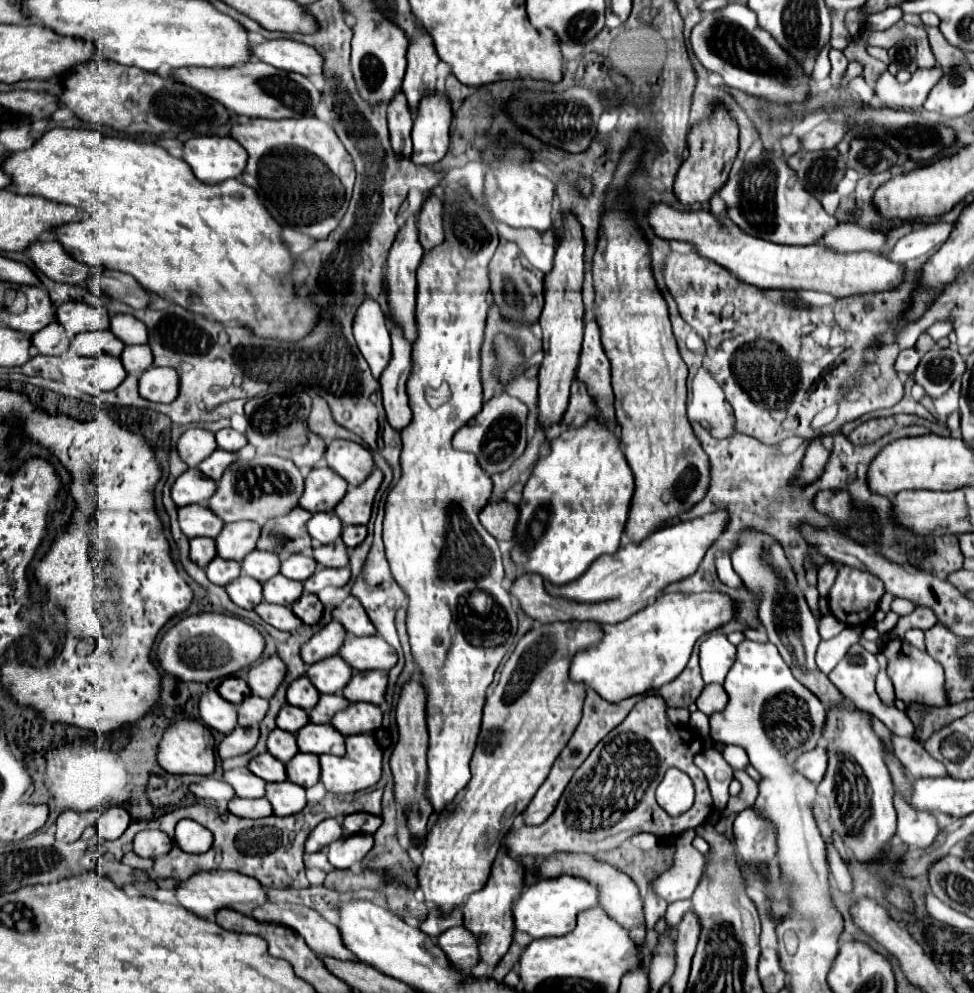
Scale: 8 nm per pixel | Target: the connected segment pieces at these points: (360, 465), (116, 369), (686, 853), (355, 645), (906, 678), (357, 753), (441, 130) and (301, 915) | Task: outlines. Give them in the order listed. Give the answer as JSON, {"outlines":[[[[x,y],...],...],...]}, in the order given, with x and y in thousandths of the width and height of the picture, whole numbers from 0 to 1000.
{"outlines":[[[[341,443],[333,457],[337,469],[349,477],[359,489],[370,489],[384,471],[382,457],[366,445]]],[[[103,356],[97,361],[70,359],[64,363],[62,373],[66,377],[68,389],[80,391],[90,397],[115,393],[129,381],[129,373],[123,361],[111,356]]],[[[704,836],[702,840],[694,844],[692,870],[684,878],[680,878],[671,888],[671,896],[684,908],[708,904],[719,888],[721,874],[723,874],[723,862],[710,852],[713,842],[715,842],[713,836]]],[[[357,638],[349,661],[363,675],[400,675],[407,671],[409,661],[398,647],[390,640],[361,640]]],[[[914,645],[906,659],[912,663],[912,683],[918,689],[920,703],[928,709],[949,709],[949,711],[973,711],[973,697],[969,691],[969,675],[967,671],[953,659],[930,645]]],[[[380,739],[357,741],[355,743],[355,759],[353,761],[331,759],[329,771],[331,771],[331,790],[335,792],[337,798],[343,798],[343,800],[370,798],[370,796],[382,794],[390,785],[390,781],[392,781],[392,755]]],[[[441,95],[431,101],[423,129],[427,165],[446,165],[456,159],[462,145],[462,123],[464,105],[458,95]]],[[[273,908],[271,912],[261,916],[261,924],[267,928],[283,928],[304,937],[314,951],[329,963],[329,965],[343,965],[343,967],[368,967],[355,951],[351,949],[349,937],[333,926],[324,916],[306,912],[306,910],[279,910]]]]}

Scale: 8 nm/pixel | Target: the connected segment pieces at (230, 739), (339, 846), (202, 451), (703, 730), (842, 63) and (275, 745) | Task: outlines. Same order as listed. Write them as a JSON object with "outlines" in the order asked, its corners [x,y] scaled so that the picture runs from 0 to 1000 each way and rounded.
{"outlines":[[[[257,731],[257,733],[240,733],[224,751],[224,759],[226,763],[240,763],[246,759],[257,757],[263,747],[267,743],[267,733],[265,731]]],[[[380,840],[353,842],[341,848],[335,854],[335,860],[343,874],[359,874],[363,868],[372,866],[382,856],[382,852],[384,852],[384,844]]],[[[195,431],[183,443],[185,461],[195,469],[201,471],[207,463],[211,463],[222,453],[222,441],[218,435],[207,431]]],[[[715,715],[710,721],[708,721],[708,729],[713,731],[713,733],[717,733],[717,737],[722,743],[728,742],[729,732],[728,732],[728,722],[723,719],[723,717],[719,717],[719,715]]],[[[852,50],[852,62],[854,62],[854,73],[852,73],[852,79],[854,79],[854,85],[856,89],[862,89],[862,83],[869,75],[869,68],[871,68],[871,60],[869,56],[864,54],[864,50]]],[[[279,735],[275,741],[275,757],[290,765],[292,769],[298,767],[306,759],[306,749],[304,749],[304,739],[294,737],[294,735]]]]}

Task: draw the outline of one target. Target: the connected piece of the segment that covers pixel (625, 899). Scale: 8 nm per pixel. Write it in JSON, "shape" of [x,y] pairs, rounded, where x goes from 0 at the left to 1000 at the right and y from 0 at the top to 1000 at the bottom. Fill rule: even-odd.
{"shape":[[[567,860],[563,864],[550,864],[550,876],[554,884],[571,884],[575,880],[587,880],[602,884],[616,896],[616,912],[639,933],[645,933],[649,937],[649,945],[653,949],[659,949],[663,939],[661,939],[661,918],[659,918],[659,904],[655,900],[653,890],[637,876],[630,872],[616,868],[604,860]]]}

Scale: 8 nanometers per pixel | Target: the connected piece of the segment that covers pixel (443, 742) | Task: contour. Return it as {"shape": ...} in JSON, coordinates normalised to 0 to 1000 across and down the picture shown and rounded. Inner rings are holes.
{"shape":[[[474,185],[474,187],[464,187],[464,189],[458,189],[456,191],[456,199],[454,199],[454,205],[456,205],[456,244],[448,250],[444,250],[441,254],[435,256],[431,268],[429,268],[429,302],[427,302],[427,322],[429,322],[429,342],[427,346],[423,348],[423,377],[419,379],[419,385],[417,385],[417,395],[419,395],[419,401],[421,401],[421,411],[423,411],[423,425],[421,429],[417,429],[413,433],[413,459],[411,459],[411,465],[413,465],[413,481],[411,485],[402,491],[402,495],[398,497],[398,506],[396,506],[396,520],[394,520],[394,550],[396,550],[396,562],[398,562],[398,568],[400,568],[400,574],[402,574],[402,580],[405,584],[409,586],[409,590],[417,596],[421,608],[419,608],[419,620],[417,620],[417,632],[419,632],[419,640],[421,640],[421,651],[423,651],[423,661],[431,673],[431,679],[433,679],[433,691],[437,695],[437,727],[439,727],[439,737],[441,737],[441,753],[439,753],[439,777],[441,777],[441,783],[439,783],[439,804],[446,812],[446,820],[441,822],[441,832],[446,832],[448,828],[448,820],[478,792],[478,788],[483,785],[483,763],[485,763],[485,757],[487,757],[487,751],[489,751],[489,743],[491,743],[491,737],[493,737],[493,725],[495,725],[495,713],[497,713],[497,701],[499,701],[499,695],[501,691],[505,689],[505,683],[507,683],[507,677],[511,673],[511,669],[515,667],[517,659],[520,659],[520,653],[526,651],[528,647],[528,640],[530,640],[530,632],[532,632],[532,622],[530,622],[530,614],[526,612],[526,602],[524,598],[520,596],[517,592],[517,572],[515,572],[515,558],[513,558],[513,552],[511,552],[511,544],[507,540],[503,540],[499,536],[499,532],[493,528],[491,524],[491,518],[493,514],[501,508],[503,504],[503,497],[505,497],[505,483],[501,477],[497,477],[497,473],[493,473],[489,461],[485,461],[485,457],[480,455],[470,455],[464,451],[464,439],[468,437],[468,433],[472,429],[476,429],[485,419],[489,419],[493,413],[495,413],[495,387],[493,387],[493,348],[495,348],[495,340],[497,340],[497,326],[499,326],[499,316],[501,316],[501,310],[503,310],[503,304],[501,304],[501,294],[503,294],[503,280],[501,280],[501,264],[505,262],[507,254],[509,254],[509,248],[511,248],[511,232],[509,232],[509,224],[501,211],[499,205],[491,205],[480,189]],[[454,385],[458,385],[464,393],[464,401],[460,407],[456,407],[454,411],[444,411],[435,399],[435,393],[437,391],[450,391]],[[487,594],[495,594],[495,596],[501,596],[505,602],[507,602],[507,612],[501,616],[501,618],[491,618],[483,608],[480,608],[480,602]]]}

